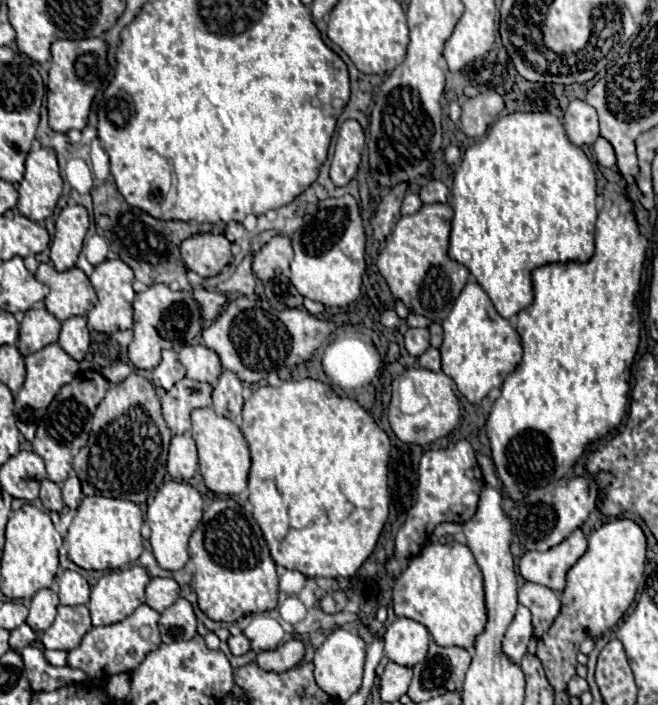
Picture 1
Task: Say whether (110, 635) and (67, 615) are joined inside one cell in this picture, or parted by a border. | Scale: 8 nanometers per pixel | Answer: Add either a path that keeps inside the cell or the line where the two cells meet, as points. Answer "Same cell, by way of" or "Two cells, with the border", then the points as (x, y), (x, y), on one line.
Two cells, with the border (67, 651), (77, 648), (80, 645), (80, 642), (82, 642), (82, 638), (88, 632), (90, 632), (90, 630), (93, 627)

